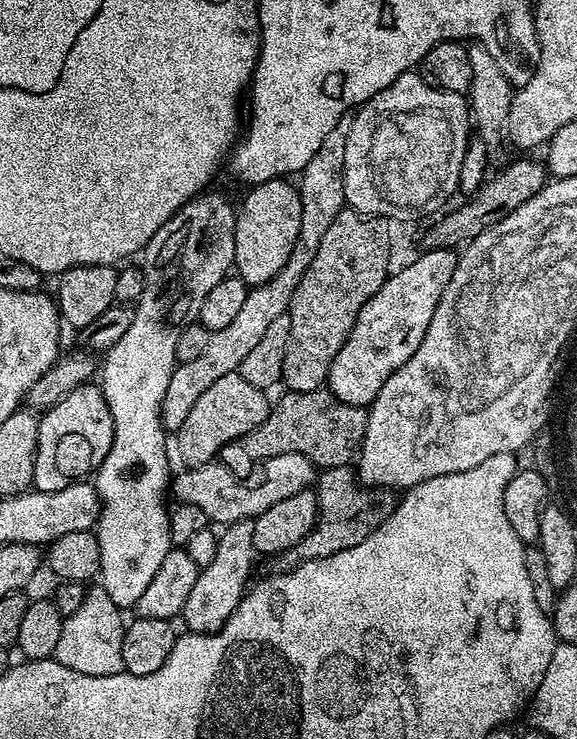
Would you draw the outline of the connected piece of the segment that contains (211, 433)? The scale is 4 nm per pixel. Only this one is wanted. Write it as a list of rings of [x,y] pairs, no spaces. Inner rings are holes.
[[[239,371],[226,374],[226,378],[218,378],[194,407],[186,422],[174,433],[174,448],[180,451],[188,468],[199,468],[201,464],[213,463],[220,456],[222,446],[226,442],[234,442],[234,438],[242,438],[242,434],[250,434],[268,416],[270,400],[267,400],[265,389],[250,386]]]

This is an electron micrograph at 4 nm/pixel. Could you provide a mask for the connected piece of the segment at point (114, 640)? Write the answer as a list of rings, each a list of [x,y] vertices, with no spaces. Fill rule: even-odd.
[[[102,586],[90,588],[84,596],[82,606],[74,614],[65,617],[62,635],[58,638],[54,658],[64,666],[82,674],[105,676],[123,671],[122,638],[126,627],[123,613]]]

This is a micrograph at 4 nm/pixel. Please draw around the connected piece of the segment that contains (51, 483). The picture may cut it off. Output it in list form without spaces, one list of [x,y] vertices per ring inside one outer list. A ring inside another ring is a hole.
[[[85,386],[66,394],[58,406],[39,417],[38,446],[34,458],[32,488],[37,492],[62,490],[95,473],[112,445],[114,418],[106,406],[104,393],[96,386]]]

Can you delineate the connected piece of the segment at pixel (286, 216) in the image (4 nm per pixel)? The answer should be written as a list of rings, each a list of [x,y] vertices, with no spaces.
[[[284,178],[267,180],[261,184],[253,184],[247,189],[244,201],[236,208],[236,225],[234,226],[234,272],[243,278],[249,286],[265,284],[286,266],[286,258],[290,258],[290,250],[294,250],[294,242],[298,238],[298,226],[302,226],[302,198],[300,189],[295,183]]]

